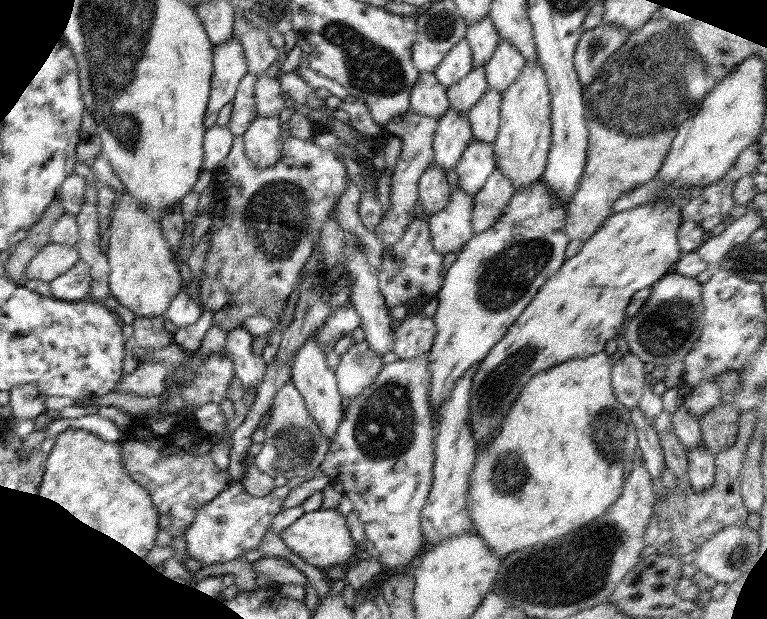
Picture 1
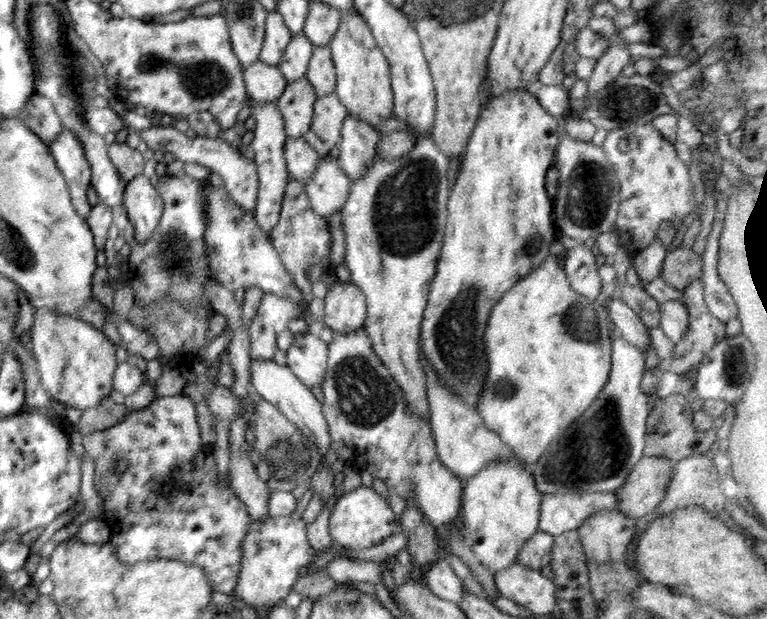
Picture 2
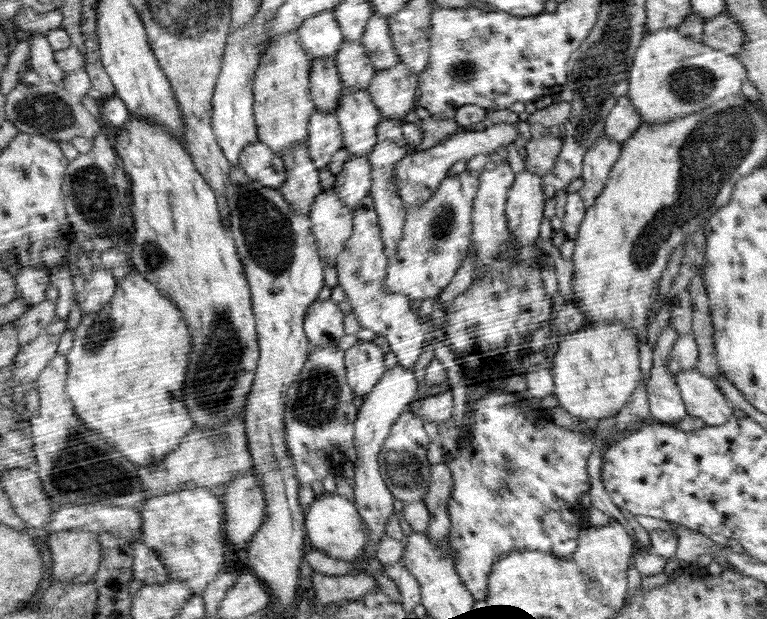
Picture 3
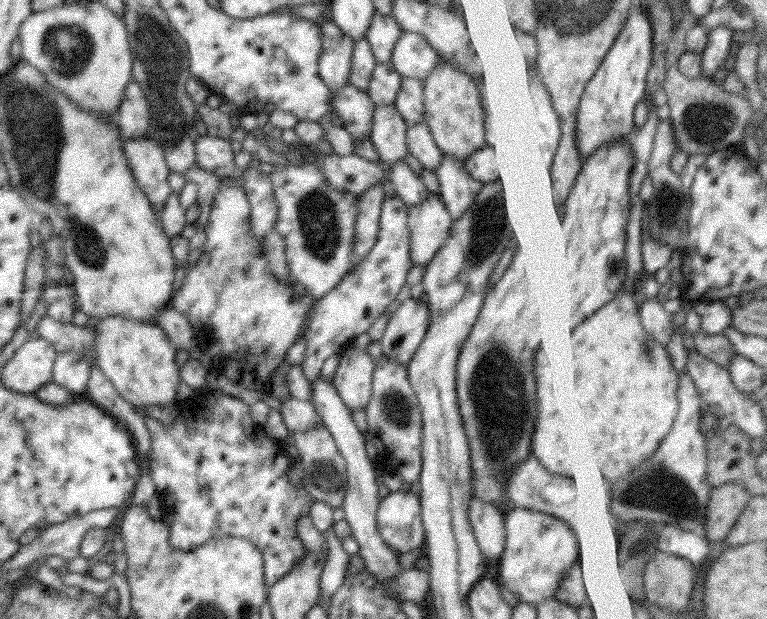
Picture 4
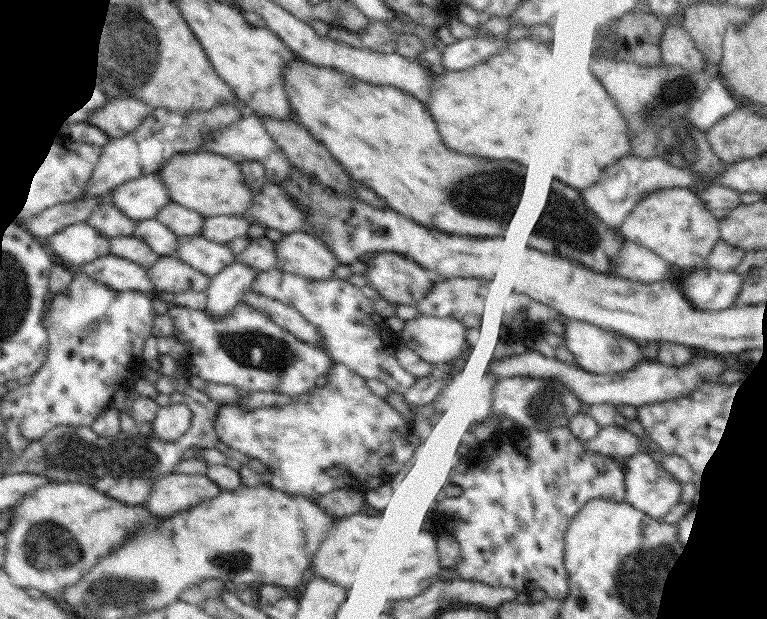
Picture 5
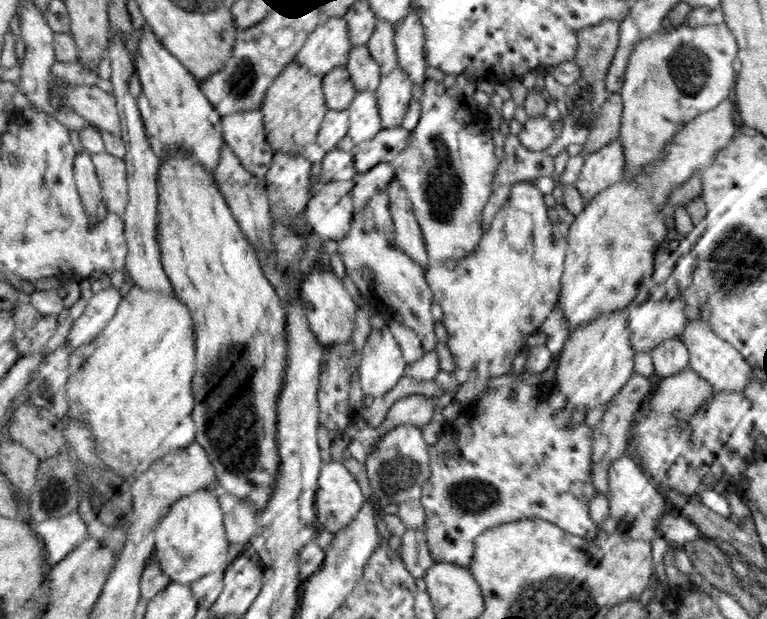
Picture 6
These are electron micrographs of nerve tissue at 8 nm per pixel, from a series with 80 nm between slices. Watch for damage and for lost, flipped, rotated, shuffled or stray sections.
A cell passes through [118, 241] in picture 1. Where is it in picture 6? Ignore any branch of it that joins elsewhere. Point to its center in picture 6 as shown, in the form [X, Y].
[595, 361]

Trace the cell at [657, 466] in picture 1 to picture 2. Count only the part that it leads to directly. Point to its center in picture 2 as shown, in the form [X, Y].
[623, 320]

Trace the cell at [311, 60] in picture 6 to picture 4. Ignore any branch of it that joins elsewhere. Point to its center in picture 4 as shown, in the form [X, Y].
[413, 57]

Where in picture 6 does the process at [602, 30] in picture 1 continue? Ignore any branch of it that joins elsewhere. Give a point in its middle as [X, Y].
[253, 7]

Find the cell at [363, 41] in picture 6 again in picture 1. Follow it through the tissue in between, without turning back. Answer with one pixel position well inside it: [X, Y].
[483, 39]

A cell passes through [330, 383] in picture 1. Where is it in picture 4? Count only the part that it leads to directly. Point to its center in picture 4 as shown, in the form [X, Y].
[361, 501]

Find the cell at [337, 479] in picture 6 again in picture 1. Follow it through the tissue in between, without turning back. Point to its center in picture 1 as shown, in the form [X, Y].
[322, 538]

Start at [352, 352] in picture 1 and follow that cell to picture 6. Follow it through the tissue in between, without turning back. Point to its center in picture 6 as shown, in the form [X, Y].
[382, 365]

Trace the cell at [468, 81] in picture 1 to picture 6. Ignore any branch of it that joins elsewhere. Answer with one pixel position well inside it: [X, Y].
[365, 76]

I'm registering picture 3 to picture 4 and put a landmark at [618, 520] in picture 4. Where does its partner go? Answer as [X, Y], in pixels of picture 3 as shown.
[126, 508]

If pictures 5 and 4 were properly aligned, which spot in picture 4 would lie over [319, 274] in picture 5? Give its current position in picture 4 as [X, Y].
[409, 259]

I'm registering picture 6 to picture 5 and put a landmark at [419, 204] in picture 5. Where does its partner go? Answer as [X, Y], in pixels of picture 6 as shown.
[254, 297]

